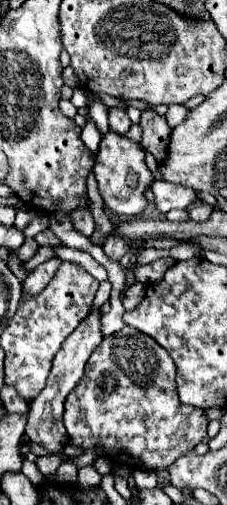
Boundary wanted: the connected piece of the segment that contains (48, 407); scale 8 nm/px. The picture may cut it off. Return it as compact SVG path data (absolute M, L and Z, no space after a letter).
M94 310L88 318L84 318L84 322L80 322L80 326L64 340L62 350L58 350L54 362L52 362L52 370L48 376L48 384L46 388L30 402L30 412L28 412L28 422L26 422L26 436L30 442L42 444L46 450L50 452L60 452L68 440L64 424L62 424L62 412L64 412L64 400L66 394L78 384L78 380L84 374L84 366L90 358L90 354L100 346L100 342L104 340L102 336L102 324L100 324L100 310Z

